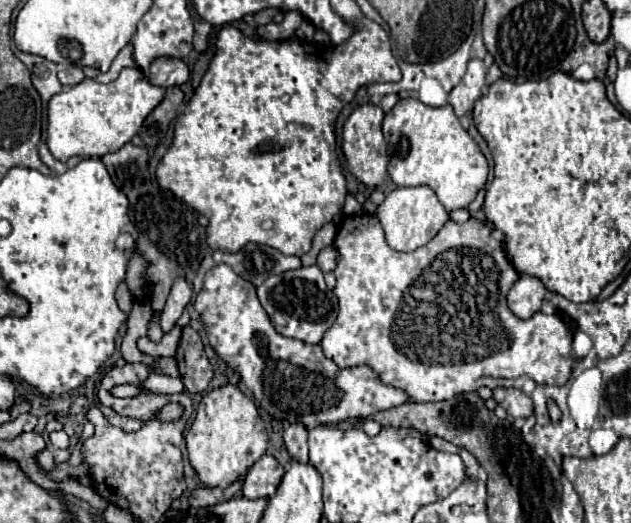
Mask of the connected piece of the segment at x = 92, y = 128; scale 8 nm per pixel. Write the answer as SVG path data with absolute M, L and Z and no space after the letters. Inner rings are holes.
M134 67L122 69L118 79L108 85L86 77L48 101L48 149L58 161L68 161L72 155L88 159L114 153L138 133L146 115L162 97L164 89L150 85L144 73Z

